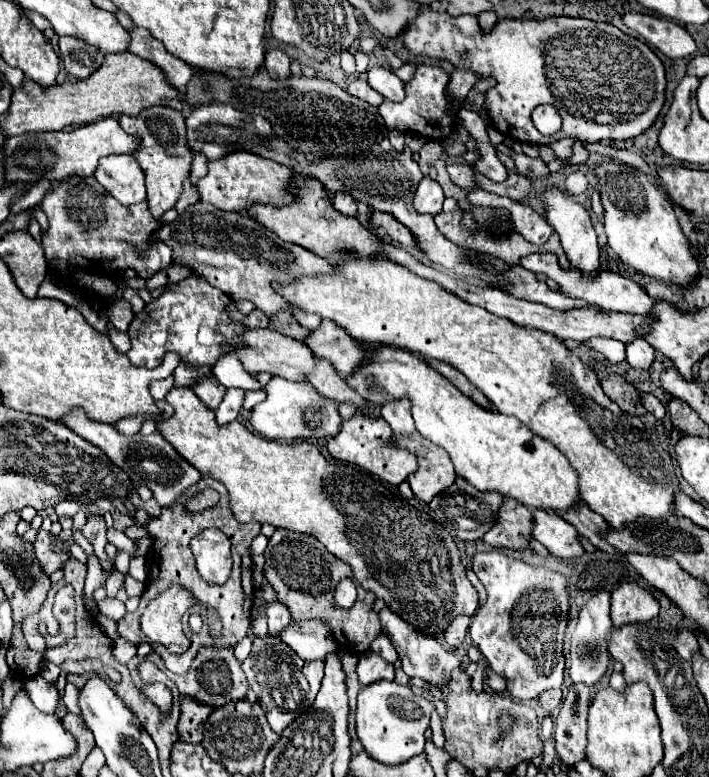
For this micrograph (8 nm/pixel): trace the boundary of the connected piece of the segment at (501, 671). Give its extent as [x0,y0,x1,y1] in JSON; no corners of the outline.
[469,550,569,700]

